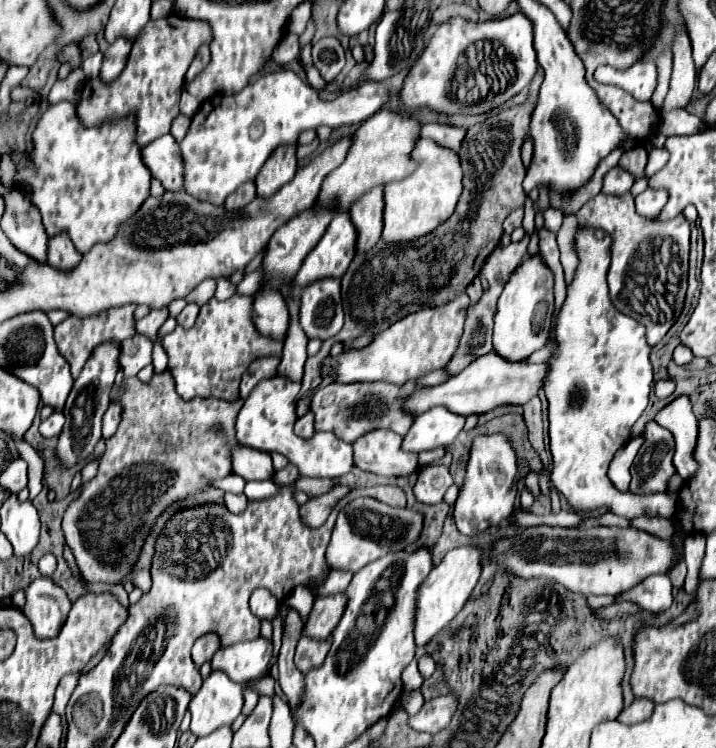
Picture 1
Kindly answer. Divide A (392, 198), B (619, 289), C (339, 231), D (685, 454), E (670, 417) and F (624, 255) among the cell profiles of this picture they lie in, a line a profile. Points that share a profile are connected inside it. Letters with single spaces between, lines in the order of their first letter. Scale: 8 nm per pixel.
A
B F
C
D E

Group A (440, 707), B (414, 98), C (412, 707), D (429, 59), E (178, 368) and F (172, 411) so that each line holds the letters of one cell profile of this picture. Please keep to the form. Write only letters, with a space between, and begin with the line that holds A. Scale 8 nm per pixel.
A
B D
C
E
F

